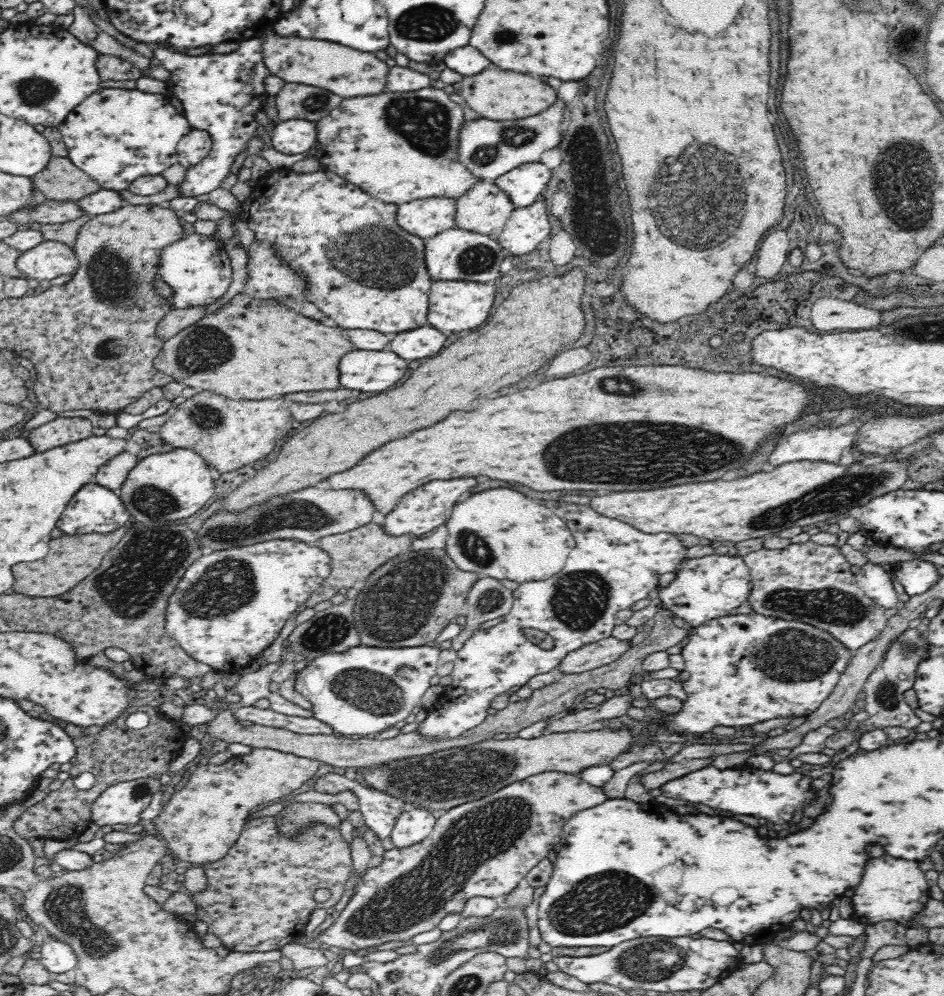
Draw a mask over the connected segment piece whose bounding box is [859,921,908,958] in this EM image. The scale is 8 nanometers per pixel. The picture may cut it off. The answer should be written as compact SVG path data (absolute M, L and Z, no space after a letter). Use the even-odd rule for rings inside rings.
M893 921L878 922L872 926L865 925L865 932L868 935L868 941L864 950L859 954L863 957L871 957L884 946L901 946L906 947L906 929L901 924Z

